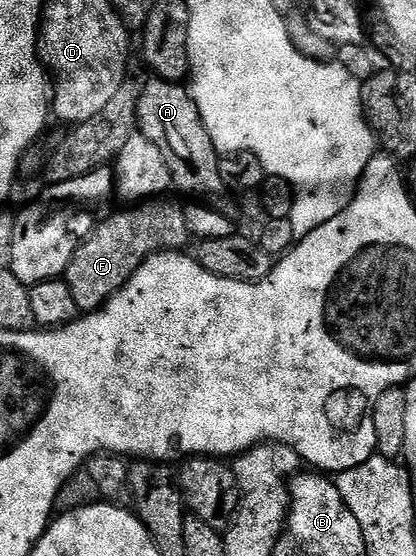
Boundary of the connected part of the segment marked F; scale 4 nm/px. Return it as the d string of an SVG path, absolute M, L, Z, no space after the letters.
M150 198L136 206L126 207L129 208L126 212L114 211L98 223L87 239L81 241L63 279L71 286L71 295L82 313L96 312L101 305L107 303L120 288L124 288L131 274L135 274L135 270L139 270L141 263L149 256L155 255L156 252L175 252L184 249L185 243L190 243L184 207L173 200L165 199L169 198Z

